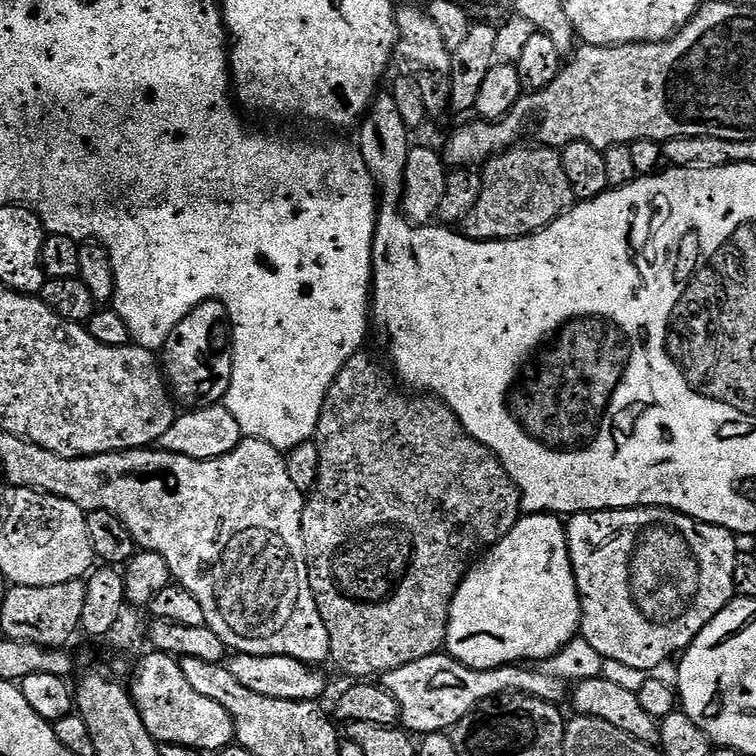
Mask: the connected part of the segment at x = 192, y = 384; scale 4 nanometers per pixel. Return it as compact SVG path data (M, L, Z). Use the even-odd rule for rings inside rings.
M217 300L202 302L170 334L162 349L162 371L170 385L170 392L177 401L184 403L185 409L205 408L211 404L219 404L228 395L228 387L232 381L232 322L224 304Z

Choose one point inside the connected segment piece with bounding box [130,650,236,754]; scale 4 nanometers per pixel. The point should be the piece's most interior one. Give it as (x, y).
(173, 712)

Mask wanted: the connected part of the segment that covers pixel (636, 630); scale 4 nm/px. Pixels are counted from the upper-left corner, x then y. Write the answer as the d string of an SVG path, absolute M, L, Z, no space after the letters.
M609 508L607 512L577 512L567 521L568 553L574 570L574 578L580 595L580 631L579 635L603 656L604 660L622 662L622 666L639 672L651 673L654 666L672 660L683 653L698 638L698 634L721 612L731 604L736 596L734 568L737 552L735 535L713 524L704 524L681 512L672 512L668 508Z

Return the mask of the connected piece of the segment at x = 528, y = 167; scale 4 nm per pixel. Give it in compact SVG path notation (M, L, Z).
M517 146L493 156L483 165L482 194L478 194L478 202L474 210L462 222L463 235L472 240L521 240L523 236L532 236L535 232L543 232L551 224L564 215L576 200L574 190L570 190L570 181L566 178L566 166L562 166L560 152L555 148L539 146Z

